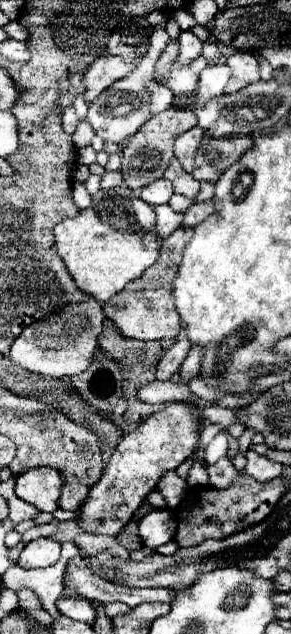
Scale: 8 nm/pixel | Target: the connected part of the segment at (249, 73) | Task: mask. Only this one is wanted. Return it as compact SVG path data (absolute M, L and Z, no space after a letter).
M235 52L227 56L227 66L231 68L231 80L225 88L227 94L235 94L251 82L259 80L259 64L251 52Z

